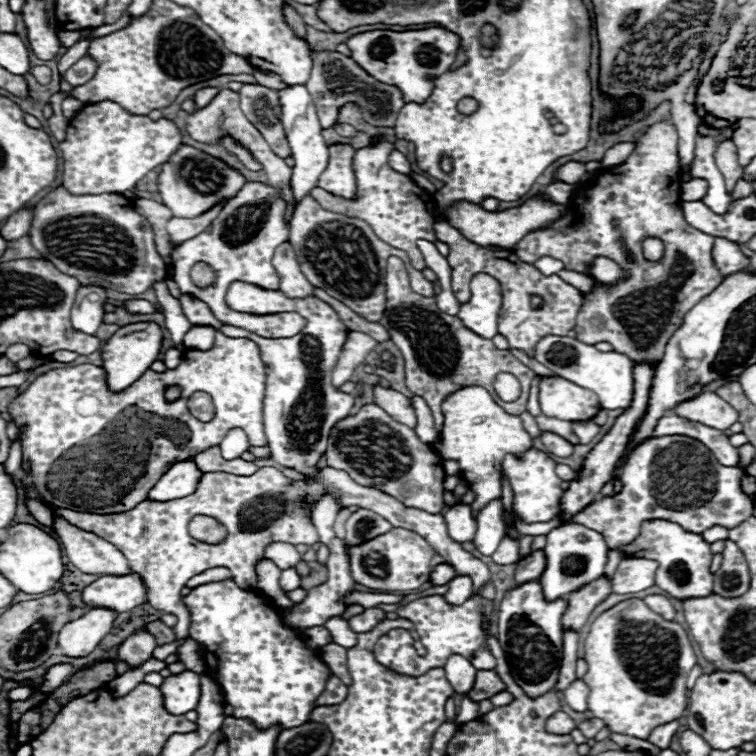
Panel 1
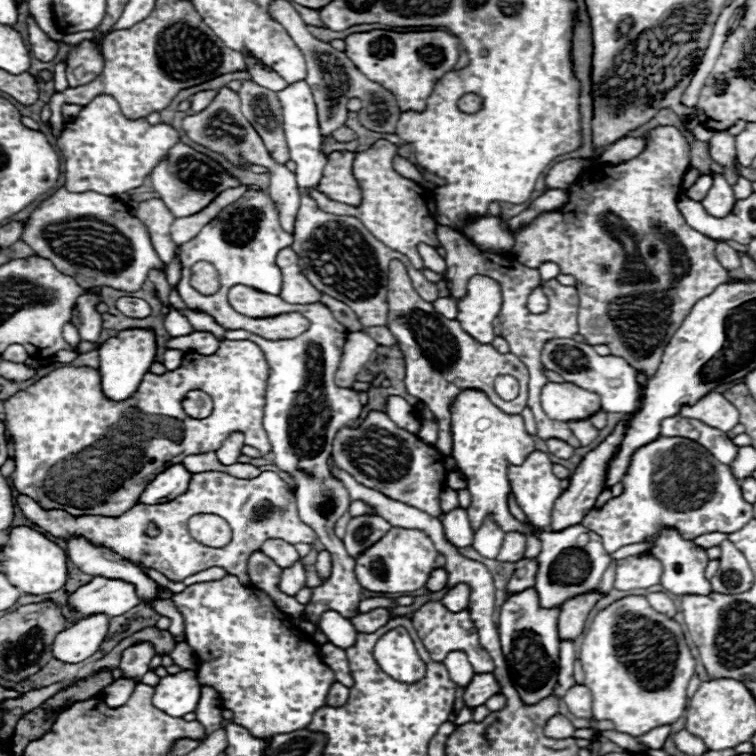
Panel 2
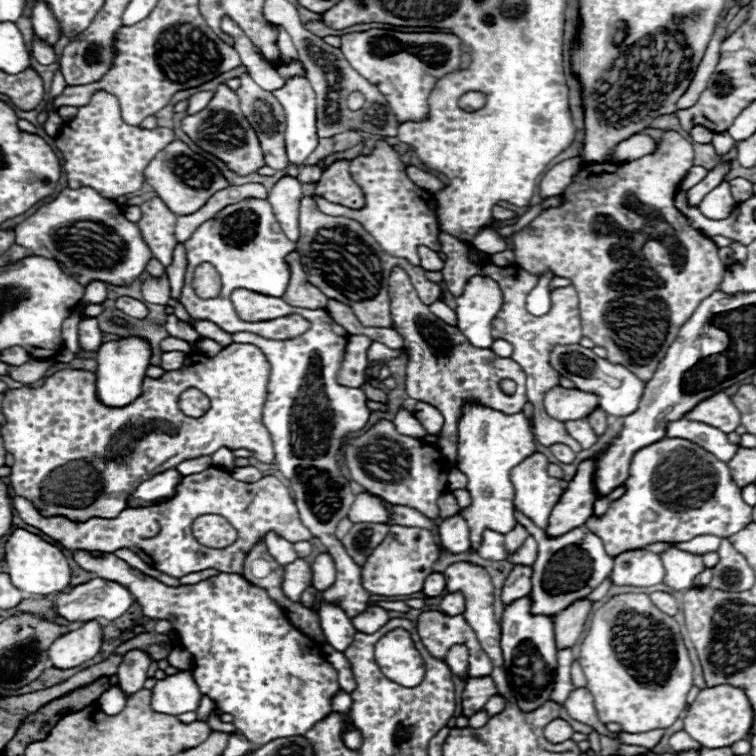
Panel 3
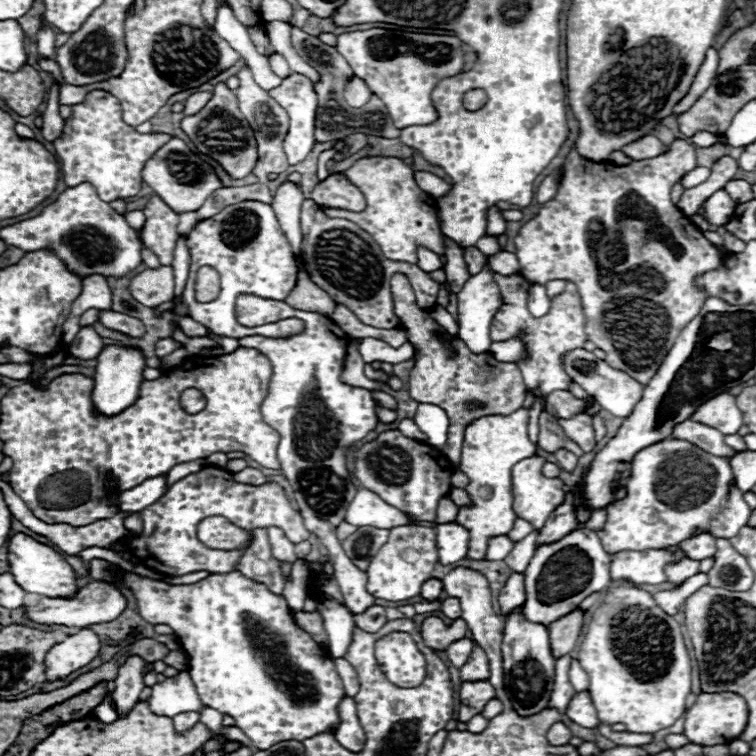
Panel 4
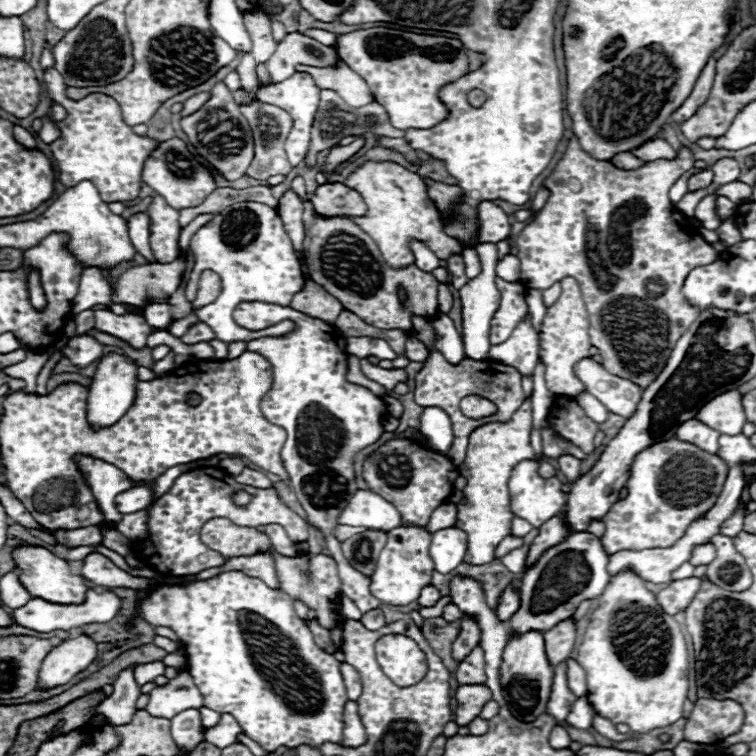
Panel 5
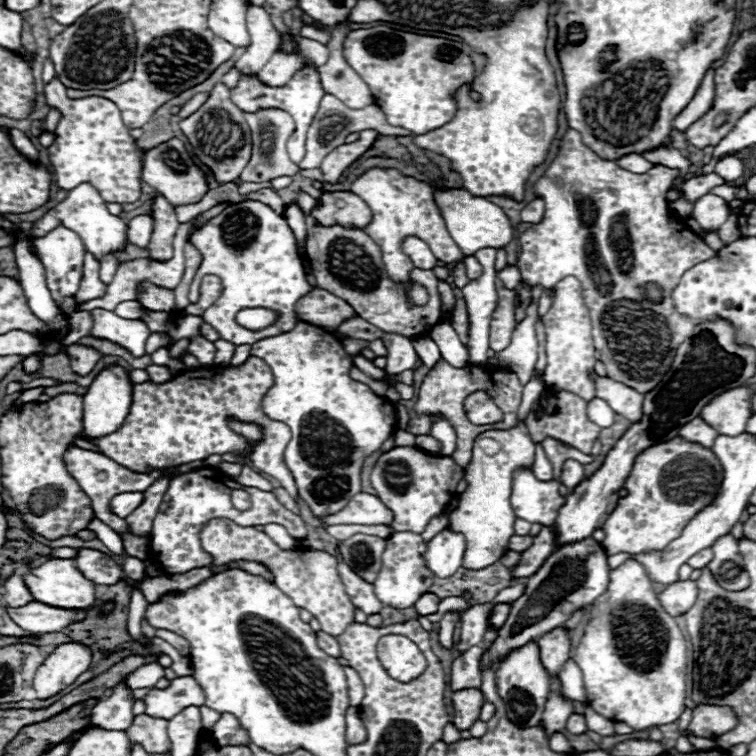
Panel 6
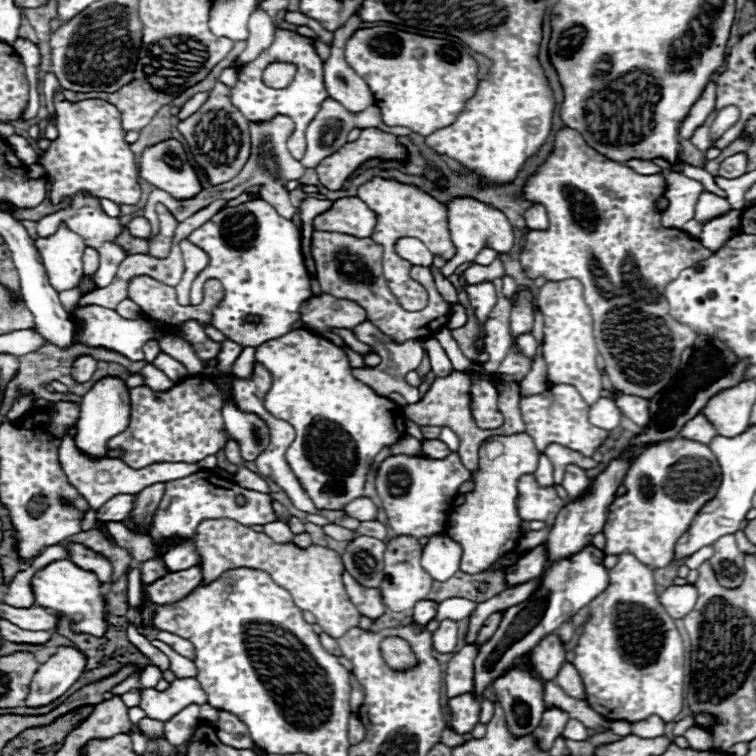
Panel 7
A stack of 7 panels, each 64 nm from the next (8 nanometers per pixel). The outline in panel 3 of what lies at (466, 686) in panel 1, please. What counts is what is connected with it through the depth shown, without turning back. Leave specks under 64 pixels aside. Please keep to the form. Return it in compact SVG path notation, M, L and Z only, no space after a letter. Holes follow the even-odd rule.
M462 644L452 646L444 660L454 674L458 674L460 678L466 678L466 666L468 666L468 648L466 646L462 646Z

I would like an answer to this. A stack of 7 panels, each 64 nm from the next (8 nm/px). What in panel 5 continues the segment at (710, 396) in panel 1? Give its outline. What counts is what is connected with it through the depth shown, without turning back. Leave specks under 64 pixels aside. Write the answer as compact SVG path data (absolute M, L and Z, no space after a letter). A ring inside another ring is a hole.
M730 390L728 394L720 394L708 402L708 406L700 408L696 414L700 422L718 430L720 434L736 436L742 432L746 424L746 414L742 406L742 394L738 390Z

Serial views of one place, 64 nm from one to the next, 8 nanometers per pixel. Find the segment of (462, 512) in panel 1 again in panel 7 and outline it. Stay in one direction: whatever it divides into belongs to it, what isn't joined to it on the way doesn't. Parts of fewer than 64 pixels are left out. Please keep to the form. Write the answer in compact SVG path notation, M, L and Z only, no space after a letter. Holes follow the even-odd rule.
M438 534L422 548L420 564L432 580L446 582L454 576L454 572L460 570L460 558L462 548L452 542L452 538L448 538L446 534Z

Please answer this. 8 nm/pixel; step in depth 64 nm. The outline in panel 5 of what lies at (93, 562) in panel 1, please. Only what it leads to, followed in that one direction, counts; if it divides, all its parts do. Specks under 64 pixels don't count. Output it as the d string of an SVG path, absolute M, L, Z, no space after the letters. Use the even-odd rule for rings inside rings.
M224 572L224 574L218 574L210 580L202 580L202 582L192 582L188 586L158 586L156 590L152 590L146 598L142 598L142 618L150 624L150 626L166 626L166 628L172 628L182 644L184 644L184 652L188 654L188 672L190 676L194 678L198 690L202 692L202 698L204 698L204 706L206 708L212 708L220 714L232 714L238 724L242 726L244 734L248 738L252 738L254 742L258 742L266 752L274 752L278 750L280 746L286 746L286 748L296 748L300 744L308 744L308 746L314 746L314 748L320 748L322 744L330 742L330 744L342 744L342 730L344 730L344 720L342 720L342 712L344 712L344 704L348 702L348 696L346 696L346 686L344 686L344 678L340 674L340 664L338 660L332 656L332 654L326 654L324 650L320 650L314 642L314 636L310 632L310 628L306 626L304 620L300 620L294 612L294 600L284 594L282 590L274 590L270 586L266 586L260 578L252 578L252 576L246 576L244 572Z

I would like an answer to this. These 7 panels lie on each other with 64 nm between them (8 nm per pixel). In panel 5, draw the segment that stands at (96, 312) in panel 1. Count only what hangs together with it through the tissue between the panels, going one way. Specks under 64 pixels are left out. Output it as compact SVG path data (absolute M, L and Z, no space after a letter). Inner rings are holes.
M78 336L78 338L72 338L64 348L62 348L62 354L76 366L76 368L86 368L90 366L92 362L96 362L104 352L102 352L102 346L90 338L90 336Z

